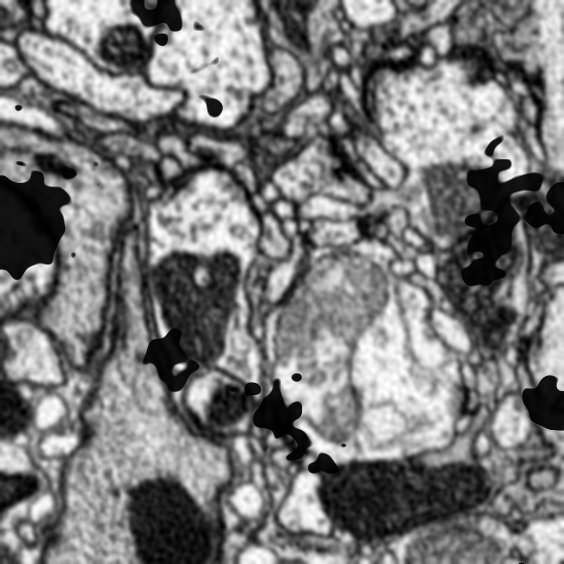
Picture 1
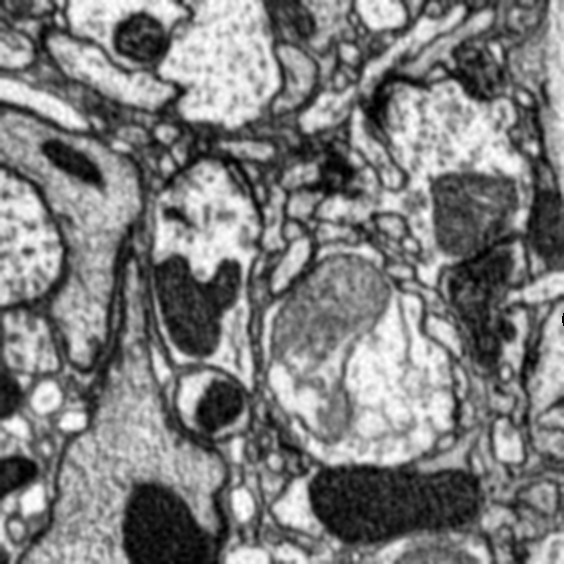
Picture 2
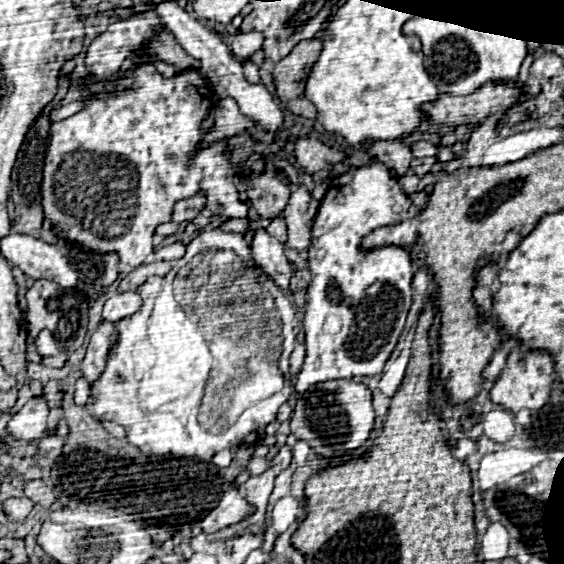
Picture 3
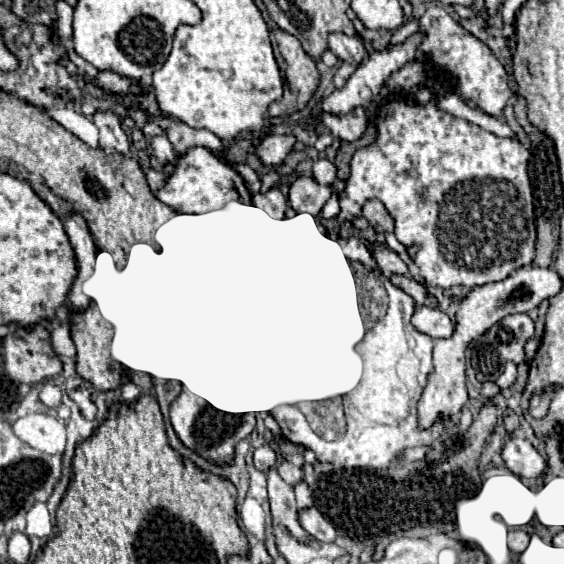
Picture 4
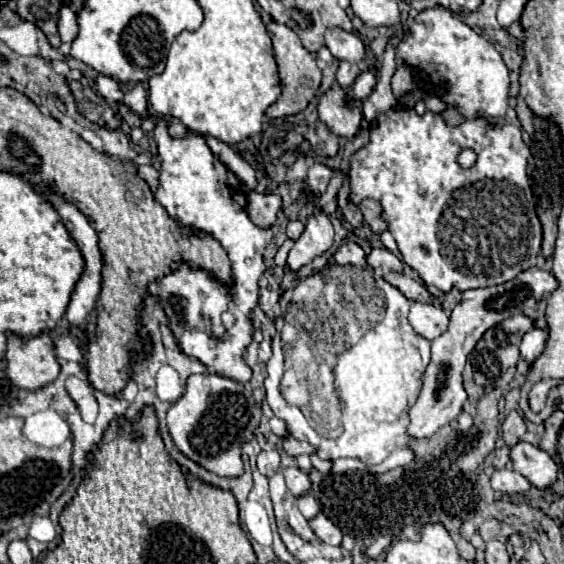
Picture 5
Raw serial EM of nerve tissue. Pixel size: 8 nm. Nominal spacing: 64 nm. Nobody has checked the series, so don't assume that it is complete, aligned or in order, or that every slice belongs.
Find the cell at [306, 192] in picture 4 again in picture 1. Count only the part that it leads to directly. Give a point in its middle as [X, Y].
[285, 209]

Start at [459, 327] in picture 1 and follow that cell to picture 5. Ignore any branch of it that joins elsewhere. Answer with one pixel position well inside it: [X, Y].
[428, 321]

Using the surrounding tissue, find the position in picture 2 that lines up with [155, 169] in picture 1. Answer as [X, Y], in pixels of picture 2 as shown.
[162, 162]

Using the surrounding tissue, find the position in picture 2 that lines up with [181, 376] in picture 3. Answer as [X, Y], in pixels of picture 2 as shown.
[369, 388]

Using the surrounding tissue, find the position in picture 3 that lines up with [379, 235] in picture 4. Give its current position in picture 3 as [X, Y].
[191, 223]

